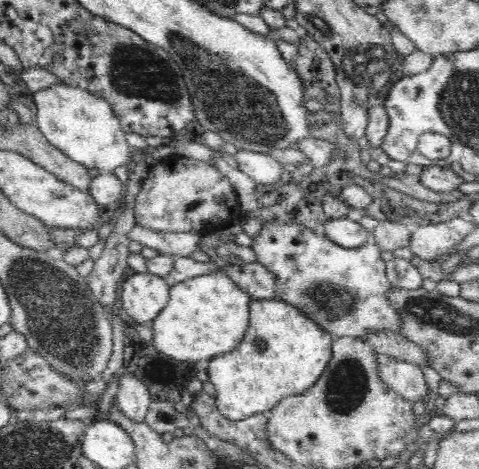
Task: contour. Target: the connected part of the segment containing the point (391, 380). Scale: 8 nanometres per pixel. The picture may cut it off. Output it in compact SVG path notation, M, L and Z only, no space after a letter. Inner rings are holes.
M378 354L377 363L381 381L403 399L415 404L420 397L426 396L427 384L418 364L386 354Z

